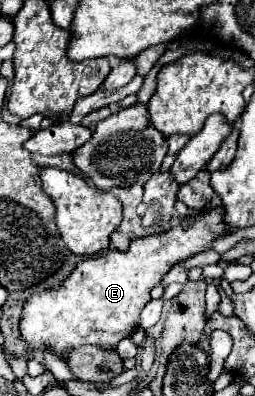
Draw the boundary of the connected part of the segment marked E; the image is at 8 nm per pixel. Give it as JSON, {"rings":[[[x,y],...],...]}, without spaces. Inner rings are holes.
{"rings":[[[217,207],[217,209],[211,209],[207,213],[201,213],[199,217],[185,219],[181,225],[171,227],[169,231],[165,231],[161,235],[151,235],[151,237],[145,237],[145,239],[133,239],[131,249],[127,253],[109,251],[105,255],[79,261],[77,267],[71,271],[71,275],[59,287],[45,289],[41,293],[33,293],[25,301],[21,321],[19,321],[21,339],[27,343],[31,353],[49,351],[59,359],[67,357],[69,351],[83,347],[83,345],[99,345],[99,347],[115,349],[121,339],[129,337],[133,333],[133,329],[137,329],[139,311],[149,301],[149,291],[161,281],[161,277],[175,263],[181,263],[181,261],[209,249],[211,241],[219,235],[223,235],[223,217],[219,217],[219,207]]]}

